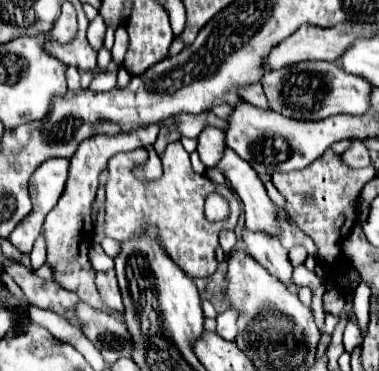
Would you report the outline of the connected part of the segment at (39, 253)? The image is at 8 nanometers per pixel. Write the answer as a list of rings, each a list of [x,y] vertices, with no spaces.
[[[39,235],[37,241],[35,241],[35,247],[33,247],[31,255],[29,255],[29,257],[31,257],[31,265],[33,265],[33,269],[39,269],[39,267],[45,263],[45,251],[47,251],[45,237]]]

